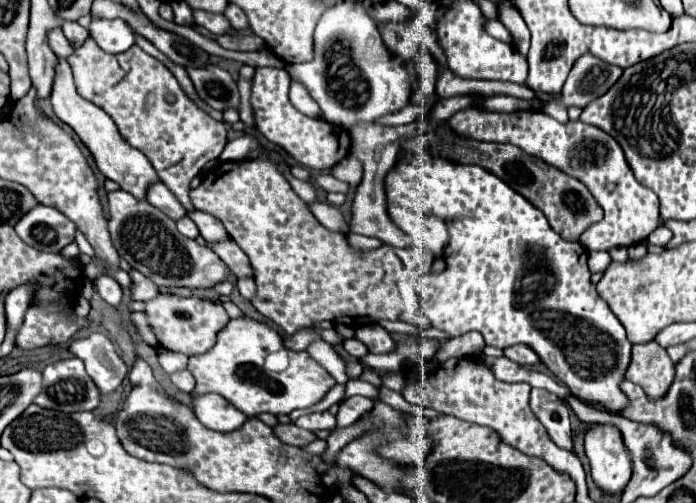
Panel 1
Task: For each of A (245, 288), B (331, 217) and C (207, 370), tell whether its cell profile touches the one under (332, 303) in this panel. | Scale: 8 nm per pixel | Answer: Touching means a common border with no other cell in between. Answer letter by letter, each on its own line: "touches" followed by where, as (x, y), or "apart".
A: touches (255, 287)
B: touches (322, 223)
C: touches (275, 326)

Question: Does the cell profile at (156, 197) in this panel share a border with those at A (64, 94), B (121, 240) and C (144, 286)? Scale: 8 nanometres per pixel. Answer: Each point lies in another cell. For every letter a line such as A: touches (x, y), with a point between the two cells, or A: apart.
A: touches (150, 187)
B: touches (160, 211)
C: apart

